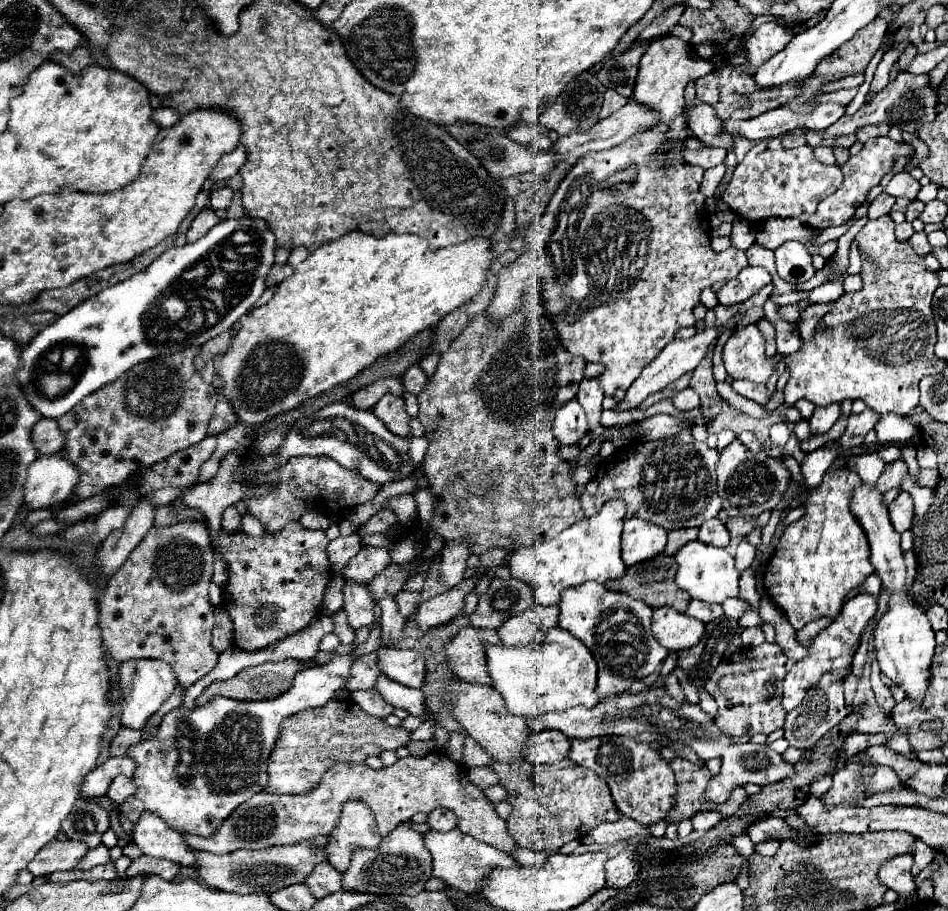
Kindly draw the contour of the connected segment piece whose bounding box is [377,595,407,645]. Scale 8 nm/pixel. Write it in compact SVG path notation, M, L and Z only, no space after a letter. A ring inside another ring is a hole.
M393 595L381 597L377 605L379 605L381 611L383 611L383 615L381 615L381 631L383 631L383 637L385 637L383 645L389 645L387 639L397 639L397 637L401 637L401 631L403 631L403 625L405 625L407 619L399 613Z

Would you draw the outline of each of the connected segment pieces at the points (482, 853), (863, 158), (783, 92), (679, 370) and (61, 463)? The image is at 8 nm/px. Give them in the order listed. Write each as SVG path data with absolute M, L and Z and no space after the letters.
M451 829L447 833L429 831L429 833L423 833L423 841L433 857L433 877L439 877L447 881L451 887L461 889L465 893L479 891L483 887L483 877L493 867L517 867L517 861L505 851L499 851L483 841L477 841L475 837L465 835L459 829Z
M877 137L877 139L867 141L857 155L853 155L845 165L841 165L841 171L843 171L843 183L841 183L841 187L831 197L827 197L827 199L823 199L819 203L817 211L807 219L807 227L811 227L811 229L825 229L825 227L835 227L835 225L847 223L855 215L857 207L863 205L867 191L873 185L877 185L881 181L881 177L895 167L897 159L901 159L901 157L911 159L913 153L915 151L913 151L911 145L895 143L889 137Z
M721 69L721 71L713 71L705 77L695 79L695 91L697 91L697 99L711 105L717 111L717 117L721 121L727 121L727 119L743 121L743 119L757 117L765 111L771 111L771 109L787 103L789 99L793 99L797 95L797 83L781 85L781 87L773 87L773 89L757 89L753 77L739 73L737 69Z
M697 321L695 327L697 327L697 333L695 333L693 337L689 337L689 339L675 339L673 343L669 343L669 345L643 369L643 373L637 377L637 381L627 389L625 399L617 403L615 411L627 411L627 409L637 407L647 395L661 391L661 389L667 387L671 381L679 379L679 377L685 375L685 373L691 373L691 371L699 365L699 361L705 357L705 353L707 353L707 349L709 349L709 345L717 339L719 327L717 327L717 325L705 327L705 321Z
M61 451L41 455L27 469L25 481L25 503L29 509L41 509L57 505L73 493L79 483L79 469L63 457Z

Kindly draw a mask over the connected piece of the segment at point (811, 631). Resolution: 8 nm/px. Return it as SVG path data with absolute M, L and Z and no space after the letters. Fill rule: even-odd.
M824 617L822 619L812 621L796 632L797 640L805 647L811 644L811 639L822 629L829 626L834 618Z

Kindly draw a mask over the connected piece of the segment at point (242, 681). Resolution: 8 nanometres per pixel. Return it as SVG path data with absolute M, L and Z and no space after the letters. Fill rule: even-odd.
M293 659L277 661L277 663L267 661L255 667L247 667L227 681L215 681L209 687L205 687L195 703L203 705L215 695L241 699L241 701L271 699L281 695L291 685L295 673L301 669L303 669L301 661L293 661Z

